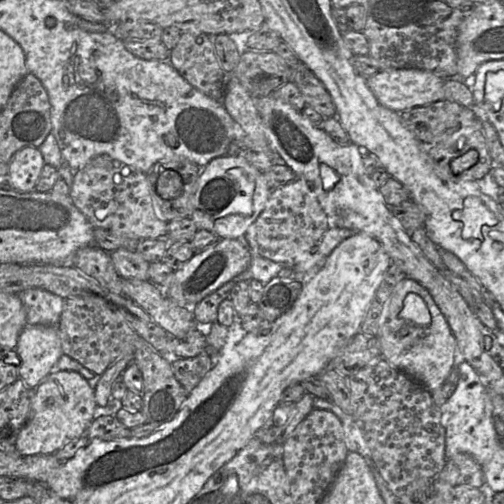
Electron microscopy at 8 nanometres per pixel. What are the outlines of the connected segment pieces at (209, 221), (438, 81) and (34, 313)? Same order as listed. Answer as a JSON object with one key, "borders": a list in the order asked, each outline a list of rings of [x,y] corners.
{"borders":[[[[216,157],[200,170],[190,218],[198,230],[208,230],[220,239],[243,240],[249,226],[264,210],[269,194],[262,171],[241,157]]],[[[403,68],[380,70],[367,78],[367,84],[381,105],[402,114],[414,107],[444,100],[445,80],[447,79],[443,79],[427,70]]],[[[41,288],[27,289],[18,295],[26,310],[28,325],[57,326],[63,309],[62,297]]]]}

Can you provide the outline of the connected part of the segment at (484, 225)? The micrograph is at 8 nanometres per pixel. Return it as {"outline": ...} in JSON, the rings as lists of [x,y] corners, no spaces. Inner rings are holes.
{"outline":[[[477,197],[465,199],[462,221],[462,237],[466,240],[483,240],[498,223],[493,212]]]}

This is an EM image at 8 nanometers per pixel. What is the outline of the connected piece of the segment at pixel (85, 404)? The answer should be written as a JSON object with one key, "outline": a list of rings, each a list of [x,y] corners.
{"outline":[[[53,370],[37,387],[30,416],[20,430],[15,448],[20,455],[54,454],[67,443],[86,434],[86,430],[97,416],[94,388],[78,372]]]}

